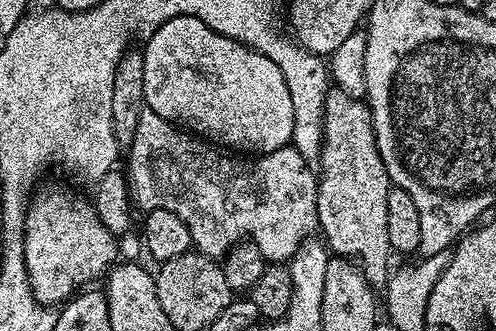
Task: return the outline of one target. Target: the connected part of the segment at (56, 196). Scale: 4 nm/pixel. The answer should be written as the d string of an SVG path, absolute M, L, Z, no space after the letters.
M60 188L33 196L26 209L24 261L28 265L28 281L38 303L62 305L93 279L101 280L119 258L115 236L102 223L93 202L78 195L66 195Z

